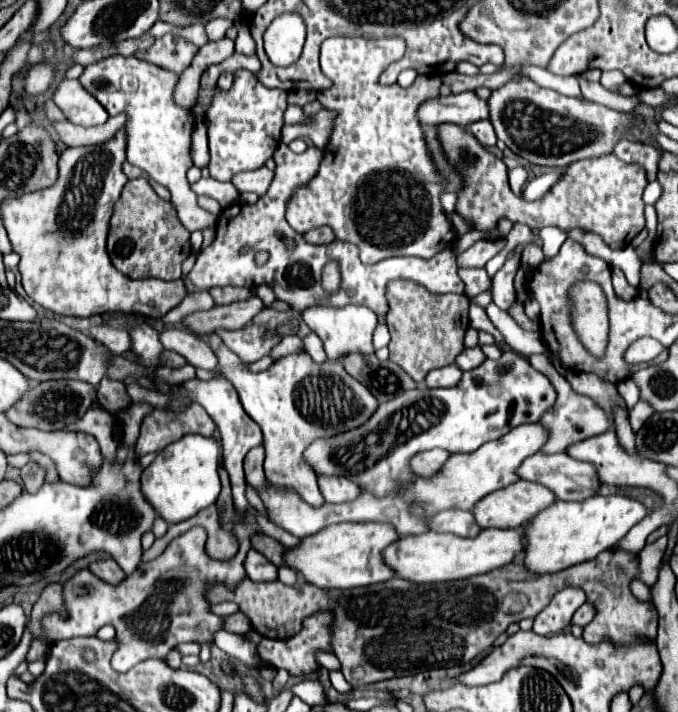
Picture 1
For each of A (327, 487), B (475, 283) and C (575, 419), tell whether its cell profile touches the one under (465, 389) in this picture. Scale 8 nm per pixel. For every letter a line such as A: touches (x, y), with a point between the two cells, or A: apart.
A: touches (341, 474)
B: apart
C: touches (550, 383)

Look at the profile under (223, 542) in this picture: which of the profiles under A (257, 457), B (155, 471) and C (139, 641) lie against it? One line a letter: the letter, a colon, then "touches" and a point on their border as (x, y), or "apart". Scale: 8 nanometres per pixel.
A: apart
B: touches (192, 516)
C: touches (206, 544)

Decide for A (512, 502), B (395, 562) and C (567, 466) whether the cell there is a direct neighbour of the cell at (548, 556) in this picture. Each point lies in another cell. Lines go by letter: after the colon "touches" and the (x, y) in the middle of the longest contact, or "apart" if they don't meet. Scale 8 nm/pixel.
A: touches (538, 514)
B: touches (524, 543)
C: touches (577, 501)

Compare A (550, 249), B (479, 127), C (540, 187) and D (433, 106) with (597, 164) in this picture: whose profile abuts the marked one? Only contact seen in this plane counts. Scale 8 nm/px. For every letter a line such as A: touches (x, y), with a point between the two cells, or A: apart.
A: touches (553, 226)
B: touches (475, 137)
C: touches (546, 192)
D: touches (454, 123)

